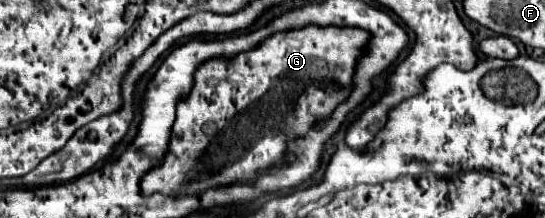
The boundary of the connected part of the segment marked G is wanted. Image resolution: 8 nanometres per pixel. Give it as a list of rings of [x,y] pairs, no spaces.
[[[308,26],[300,32],[280,32],[270,36],[260,48],[236,56],[236,60],[210,60],[210,64],[200,66],[192,92],[184,102],[178,104],[168,156],[160,168],[146,172],[142,180],[142,192],[172,194],[184,190],[186,194],[202,194],[202,190],[212,186],[256,178],[256,170],[272,166],[286,156],[286,142],[292,136],[304,136],[304,130],[308,130],[316,120],[330,116],[332,108],[348,98],[356,60],[362,56],[366,42],[368,32],[358,28]]]

